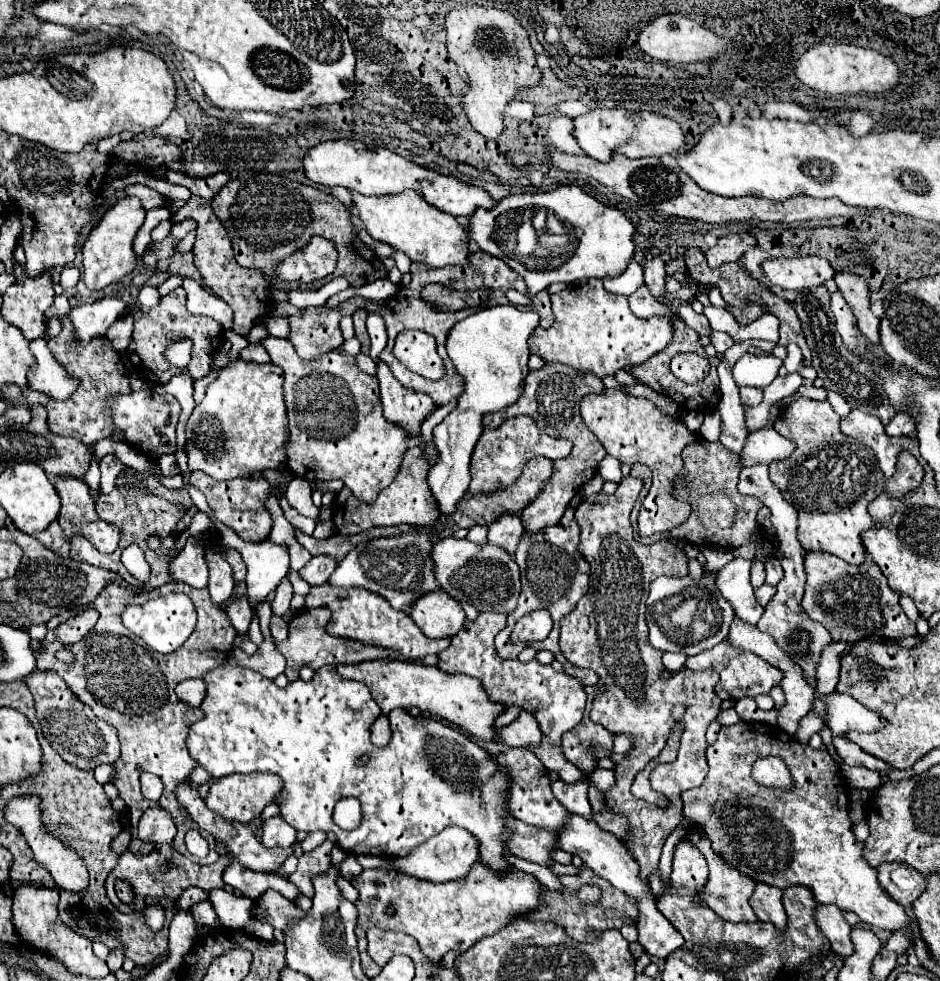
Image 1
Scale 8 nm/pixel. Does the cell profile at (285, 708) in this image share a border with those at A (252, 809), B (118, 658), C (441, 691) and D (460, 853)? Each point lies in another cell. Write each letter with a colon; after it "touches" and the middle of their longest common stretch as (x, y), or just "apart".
A: touches (257, 771)
B: touches (187, 737)
C: touches (365, 686)
D: touches (440, 832)

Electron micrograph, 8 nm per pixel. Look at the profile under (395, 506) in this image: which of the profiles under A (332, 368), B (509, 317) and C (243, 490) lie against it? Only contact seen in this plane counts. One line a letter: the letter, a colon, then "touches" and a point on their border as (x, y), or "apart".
A: touches (384, 488)
B: touches (431, 490)
C: apart

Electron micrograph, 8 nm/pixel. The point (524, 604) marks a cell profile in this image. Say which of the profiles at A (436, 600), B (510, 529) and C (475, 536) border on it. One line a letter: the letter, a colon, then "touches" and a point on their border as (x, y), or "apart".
A: apart
B: touches (518, 545)
C: apart

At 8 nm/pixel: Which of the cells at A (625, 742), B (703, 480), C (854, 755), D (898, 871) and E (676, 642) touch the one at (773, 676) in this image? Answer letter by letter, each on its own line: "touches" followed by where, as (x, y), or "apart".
A: apart
B: apart
C: apart
D: apart
E: touches (708, 648)

